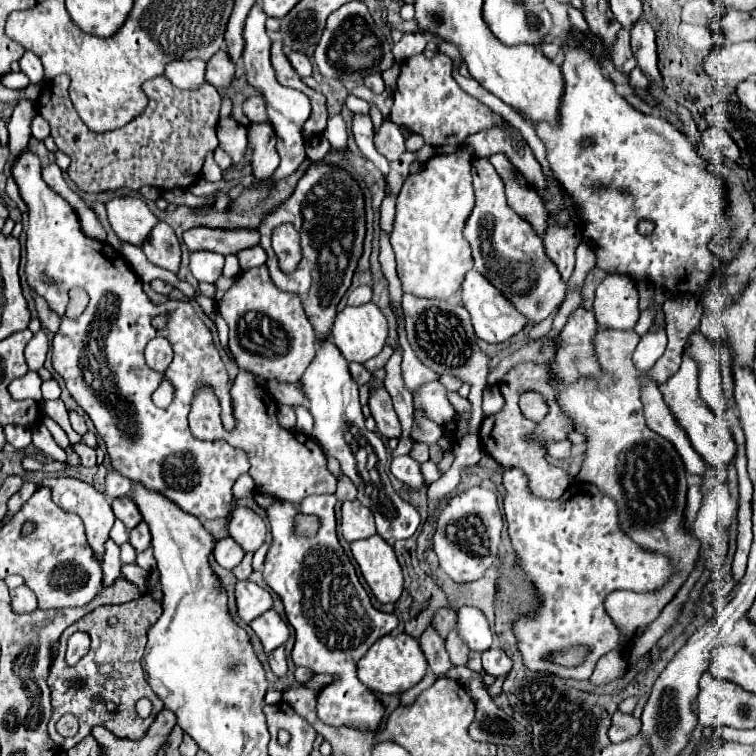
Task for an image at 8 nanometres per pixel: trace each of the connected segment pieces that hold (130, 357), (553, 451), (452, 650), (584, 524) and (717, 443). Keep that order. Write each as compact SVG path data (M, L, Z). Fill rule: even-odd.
M22 153L14 163L12 163L12 175L14 181L20 187L20 195L24 203L28 205L28 239L26 239L26 279L28 285L36 289L38 295L42 295L48 305L62 317L60 329L54 335L52 341L52 365L54 369L62 375L66 381L66 387L74 401L90 415L96 431L106 443L108 455L112 459L112 467L120 471L124 477L128 477L134 483L142 483L146 489L156 491L176 503L182 511L198 517L198 519L222 519L230 511L230 501L232 501L232 485L234 481L248 471L248 459L246 453L228 445L224 439L216 441L200 441L196 439L190 429L188 429L188 411L190 411L190 401L196 385L200 381L206 381L208 385L214 387L216 397L220 399L222 407L222 423L224 429L230 431L234 427L234 417L232 417L232 401L230 401L230 379L226 373L226 367L222 363L222 357L218 349L214 347L212 335L208 327L200 321L200 317L194 313L192 305L188 301L174 301L168 299L160 305L152 303L148 295L142 289L140 279L130 271L126 259L118 249L114 249L108 241L98 241L80 229L78 215L70 207L68 201L64 201L56 191L52 191L40 175L40 161L32 153ZM80 287L88 293L90 303L86 311L78 319L68 319L64 315L66 303L68 303L68 293L70 289ZM160 313L170 313L168 325L158 331L150 325L152 317ZM156 335L162 335L170 341L174 349L174 361L164 373L156 373L148 369L144 361L144 347L150 339ZM162 379L170 379L176 387L176 399L168 409L158 409L152 403L152 393L158 389Z
M558 441L558 443L548 445L548 455L556 457L556 459L570 457L570 441Z
M457 622L454 627L450 629L448 637L446 637L446 651L448 651L448 655L450 655L452 665L456 665L456 667L466 667L466 663L468 663L468 655L470 655L470 649L468 649L468 645L464 643L464 639L462 639L460 633L458 633Z
M520 469L504 471L504 479L502 479L502 483L504 483L504 487L506 487L506 497L504 497L504 515L506 515L506 521L508 521L508 535L510 535L510 539L512 539L512 545L514 545L514 549L516 549L516 553L518 553L520 567L524 569L528 581L534 581L534 585L538 587L538 593L542 595L542 609L540 609L540 613L534 615L532 619L520 619L520 621L514 623L514 635L516 635L516 639L518 639L518 647L520 647L520 653L522 653L524 665L526 665L528 669L532 669L532 671L546 671L546 673L554 673L554 675L560 675L560 677L588 679L588 677L592 675L592 671L594 671L596 661L598 661L604 653L612 651L612 649L620 643L620 631L618 631L618 627L614 625L614 621L610 619L610 615L608 615L606 609L604 609L604 599L606 599L606 595L608 595L610 591L614 591L614 589L654 591L656 587L662 587L662 585L668 581L670 573L672 573L670 561L668 561L668 557L664 557L664 555L648 553L648 551L640 549L640 547L638 547L630 537L626 537L624 533L620 533L620 531L618 531L618 517L616 517L616 515L618 515L616 503L614 503L610 497L602 495L602 493L600 493L596 487L592 487L592 485L588 487L590 495L568 495L566 501L564 501L564 499L558 499L558 501L554 503L554 501L544 501L544 499L534 497L534 495L528 491L528 487L526 487L526 477L524 477L524 473L522 473ZM570 647L586 647L586 649L588 649L586 659L584 659L580 665L576 665L576 667L564 667L564 665L556 665L556 663L552 663L552 661L546 659L548 653L554 653L554 651L560 651L560 649L566 651L566 649L570 649Z
M684 357L678 373L674 373L668 381L660 385L660 393L664 397L664 403L672 411L674 419L678 419L678 425L686 431L692 447L698 451L698 455L708 463L708 465L726 465L734 459L736 453L736 443L732 439L732 433L728 429L726 421L718 421L710 407L702 401L700 391L698 391L698 365L690 359Z

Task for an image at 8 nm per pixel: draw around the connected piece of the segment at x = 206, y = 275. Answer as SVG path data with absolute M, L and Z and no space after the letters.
M196 251L190 255L190 271L198 281L214 283L222 275L224 257L212 251Z

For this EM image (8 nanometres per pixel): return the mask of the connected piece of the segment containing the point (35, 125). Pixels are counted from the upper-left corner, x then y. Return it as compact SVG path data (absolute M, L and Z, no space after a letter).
M40 113L34 115L30 127L32 127L32 137L36 137L36 139L46 139L50 135L50 125Z

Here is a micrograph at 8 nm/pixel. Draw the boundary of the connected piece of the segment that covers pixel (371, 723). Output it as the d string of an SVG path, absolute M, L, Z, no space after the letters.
M334 495L306 497L300 511L314 513L322 519L322 527L312 539L292 533L296 507L288 501L274 501L266 507L270 521L272 545L264 561L264 581L284 603L288 623L294 627L294 665L312 669L314 673L336 673L330 685L318 693L318 717L326 725L352 727L358 731L376 731L384 717L384 705L356 677L356 663L366 655L376 639L388 635L398 625L396 615L386 615L372 607L368 593L356 577L354 565L346 557L336 537Z

